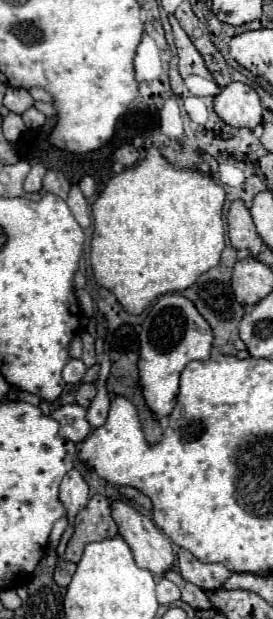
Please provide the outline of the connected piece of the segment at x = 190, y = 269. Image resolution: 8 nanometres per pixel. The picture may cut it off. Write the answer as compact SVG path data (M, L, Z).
M150 149L144 161L114 175L96 201L88 206L90 226L94 224L90 261L96 283L112 291L122 309L130 315L140 315L150 303L166 293L188 289L202 273L216 267L220 261L220 253L224 249L224 199L224 189L210 175L176 169L158 149Z

